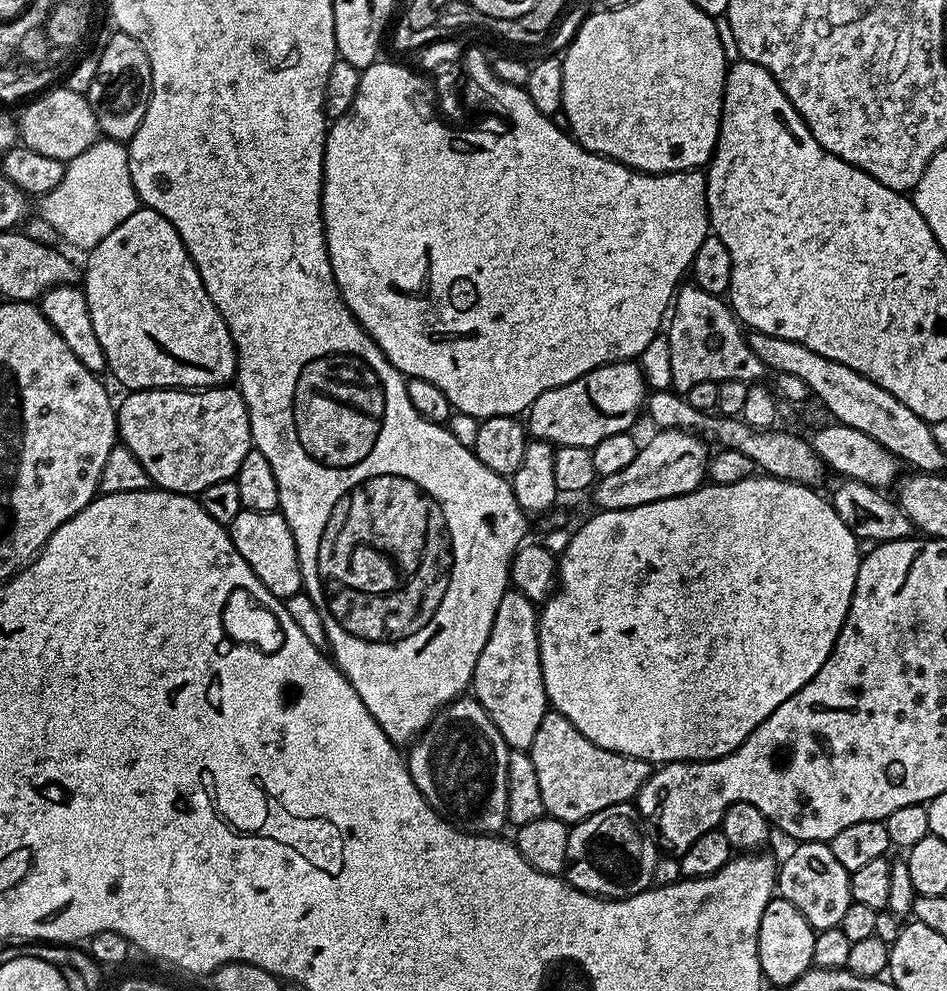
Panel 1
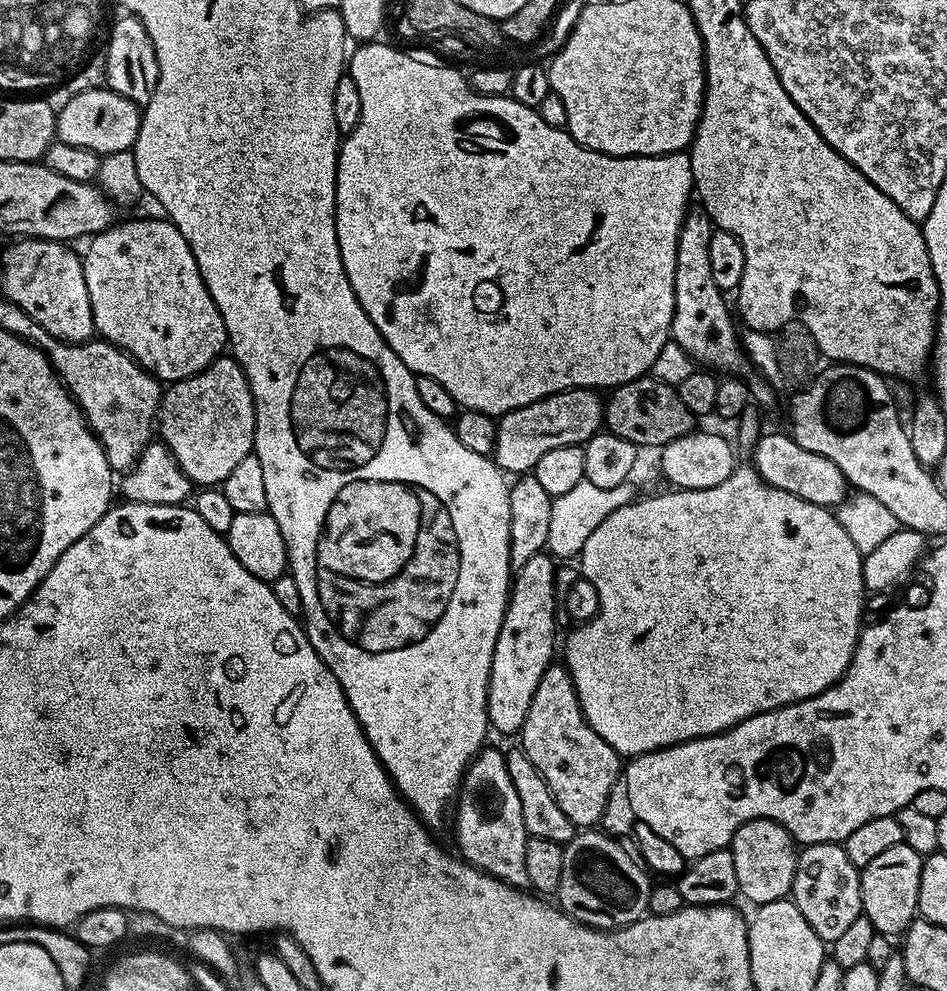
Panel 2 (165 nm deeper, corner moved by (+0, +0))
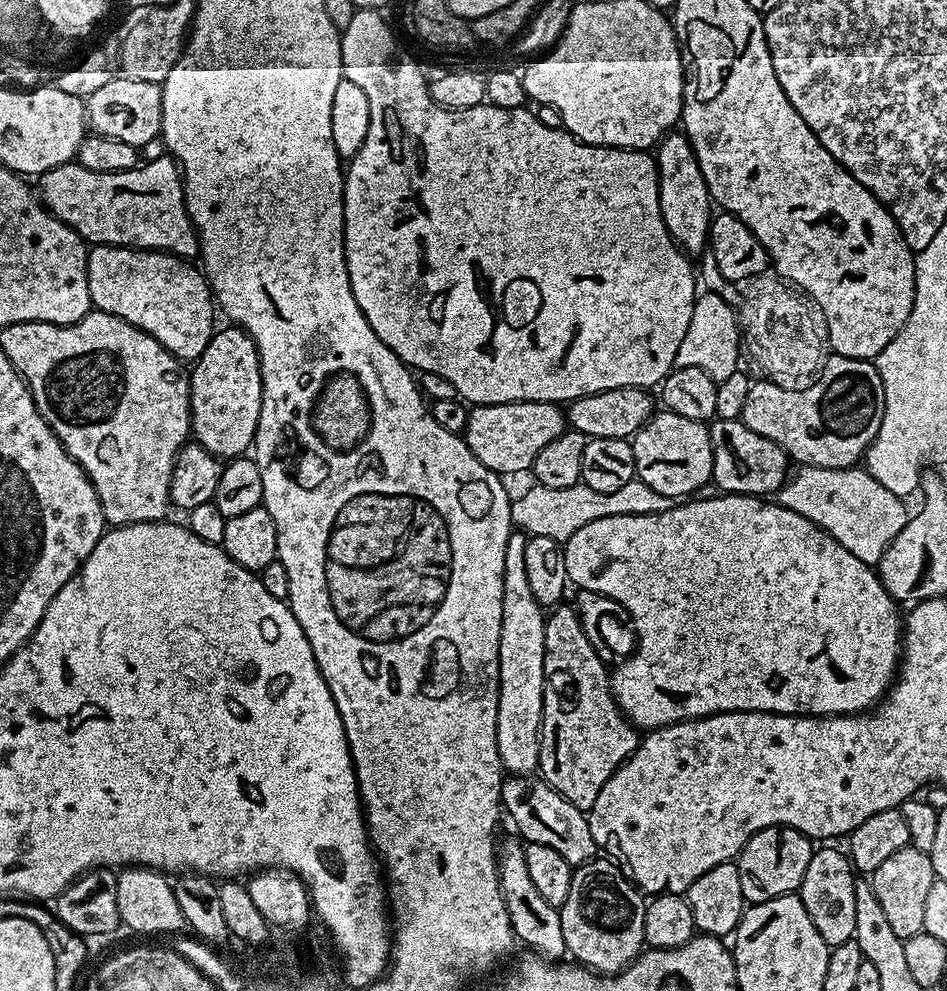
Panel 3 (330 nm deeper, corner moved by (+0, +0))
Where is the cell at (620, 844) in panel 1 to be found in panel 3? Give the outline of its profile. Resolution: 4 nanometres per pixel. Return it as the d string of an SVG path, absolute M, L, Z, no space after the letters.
M593 858L572 869L570 894L560 908L562 918L562 938L566 938L567 955L575 963L591 968L601 974L619 974L640 955L644 943L644 906L645 897L639 888L623 871L619 872L608 860Z

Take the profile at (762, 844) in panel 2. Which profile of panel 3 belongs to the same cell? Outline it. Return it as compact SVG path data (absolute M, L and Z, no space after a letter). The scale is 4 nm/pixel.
M777 826L758 830L749 838L734 861L738 866L738 878L742 878L745 901L749 905L761 904L795 893L802 878L806 878L806 866L810 866L813 851L813 841L793 828Z

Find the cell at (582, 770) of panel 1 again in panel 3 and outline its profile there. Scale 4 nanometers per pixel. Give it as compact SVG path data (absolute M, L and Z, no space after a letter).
M561 602L544 622L544 705L538 772L566 802L590 809L602 786L632 755L641 733L624 717L612 696L610 668L590 646L571 603Z

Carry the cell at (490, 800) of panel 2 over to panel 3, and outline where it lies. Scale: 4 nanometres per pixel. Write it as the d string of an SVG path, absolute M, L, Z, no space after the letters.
M501 839L498 844L498 871L500 874L500 893L510 918L512 935L528 947L529 953L544 957L549 962L560 962L565 959L568 947L566 938L562 938L562 918L560 909L550 906L534 887L526 867L524 844L519 839Z

